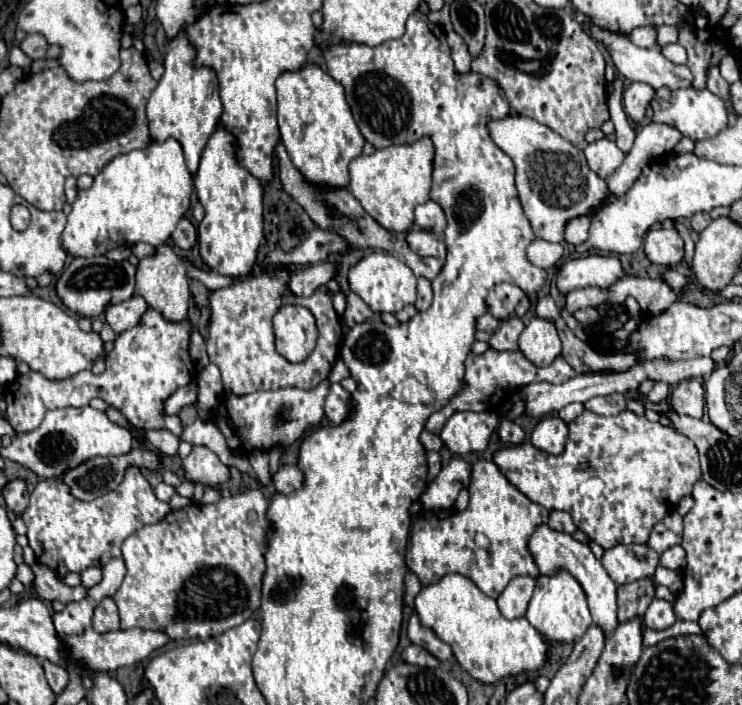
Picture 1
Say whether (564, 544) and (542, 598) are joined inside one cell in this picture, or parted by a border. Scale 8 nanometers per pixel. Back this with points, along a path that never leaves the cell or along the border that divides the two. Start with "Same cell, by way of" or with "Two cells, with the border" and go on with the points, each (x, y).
Two cells, with the border (540, 575), (553, 575), (560, 569), (570, 572), (579, 581), (587, 595), (593, 624)

